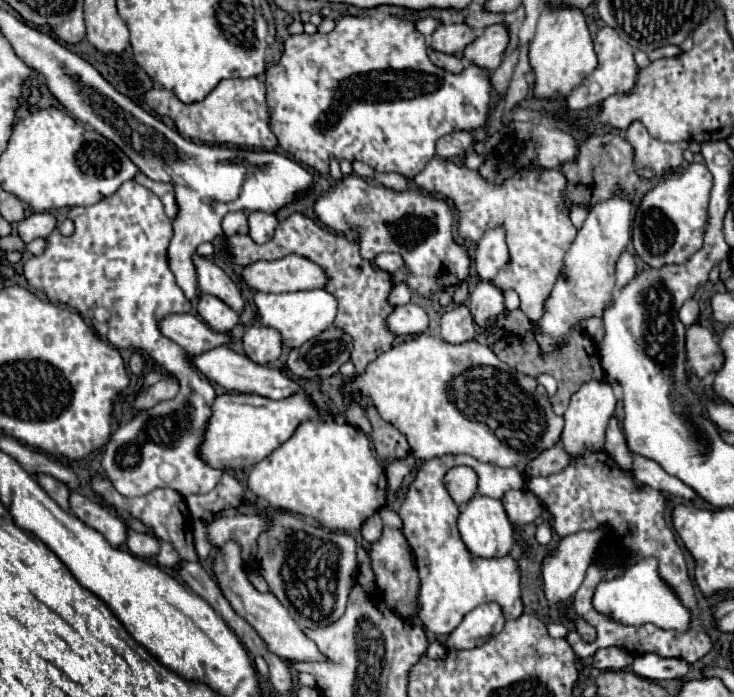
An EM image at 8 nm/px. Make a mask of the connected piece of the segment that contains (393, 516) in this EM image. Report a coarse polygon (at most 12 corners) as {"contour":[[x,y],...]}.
{"contour":[[387,506],[379,510],[385,526],[401,528],[401,518]]}

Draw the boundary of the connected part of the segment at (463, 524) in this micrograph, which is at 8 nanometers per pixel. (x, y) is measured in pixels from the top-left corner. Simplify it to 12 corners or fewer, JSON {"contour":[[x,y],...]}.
{"contour":[[501,500],[461,506],[461,540],[473,556],[505,556],[513,524]]}

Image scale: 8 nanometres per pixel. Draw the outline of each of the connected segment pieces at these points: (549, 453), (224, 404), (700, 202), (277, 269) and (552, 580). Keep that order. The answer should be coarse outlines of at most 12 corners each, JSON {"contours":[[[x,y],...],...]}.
{"contours":[[[557,444],[527,464],[529,476],[561,472],[571,456]],[[301,392],[281,400],[223,394],[201,456],[221,470],[253,468],[321,410]],[[705,164],[643,196],[631,240],[653,268],[703,246],[713,176]],[[289,254],[243,268],[259,292],[295,292],[325,286],[325,272]],[[603,530],[577,532],[543,558],[545,598],[567,602],[581,586]]]}

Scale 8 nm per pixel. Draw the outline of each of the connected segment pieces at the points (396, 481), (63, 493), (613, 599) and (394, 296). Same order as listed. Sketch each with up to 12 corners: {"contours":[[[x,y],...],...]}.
{"contours":[[[413,456],[391,462],[387,472],[387,502],[395,502],[403,478],[415,464]],[[47,474],[35,480],[63,510],[69,512],[69,488]],[[655,558],[601,582],[595,610],[683,632],[691,614]],[[405,282],[393,288],[389,302],[395,306],[411,300],[411,288]]]}

